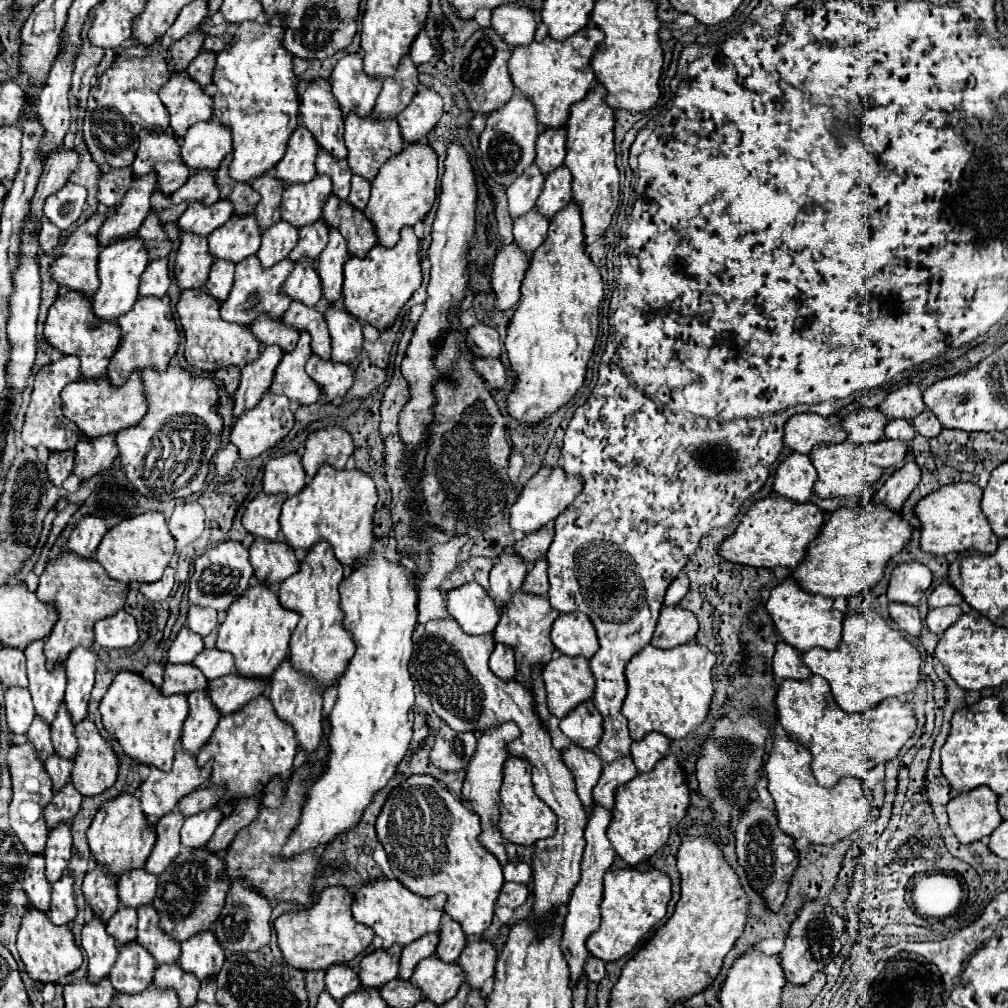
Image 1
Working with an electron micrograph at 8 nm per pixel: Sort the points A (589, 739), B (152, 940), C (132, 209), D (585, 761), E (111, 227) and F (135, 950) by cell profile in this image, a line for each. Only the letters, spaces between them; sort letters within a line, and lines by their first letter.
A
B
C E
D
F

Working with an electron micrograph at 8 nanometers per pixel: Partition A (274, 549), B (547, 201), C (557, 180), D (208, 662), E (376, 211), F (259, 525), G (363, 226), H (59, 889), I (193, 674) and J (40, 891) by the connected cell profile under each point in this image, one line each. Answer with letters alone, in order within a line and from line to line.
A
B C
D
E
F
G
H
I
J

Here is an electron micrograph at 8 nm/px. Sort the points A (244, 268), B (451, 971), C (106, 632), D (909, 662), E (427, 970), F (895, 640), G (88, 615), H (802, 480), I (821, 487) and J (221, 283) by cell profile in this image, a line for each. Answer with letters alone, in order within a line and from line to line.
A
B E
C
D F
G
H
I
J

